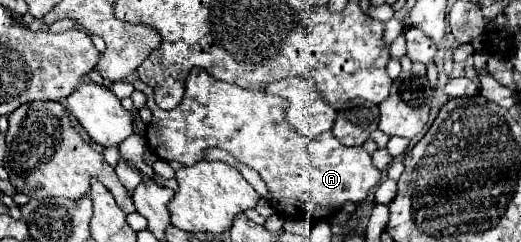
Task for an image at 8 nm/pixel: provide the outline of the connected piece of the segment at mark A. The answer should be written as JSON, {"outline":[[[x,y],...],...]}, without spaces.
{"outline":[[[202,68],[190,70],[182,102],[168,112],[156,106],[148,84],[136,80],[134,88],[146,94],[146,106],[154,114],[146,128],[146,142],[158,158],[192,166],[202,160],[206,148],[224,148],[240,164],[254,168],[262,176],[272,194],[270,204],[284,218],[298,218],[298,214],[314,220],[330,218],[346,202],[364,202],[368,192],[380,184],[382,174],[372,166],[370,154],[362,146],[342,146],[330,132],[318,136],[296,134],[286,120],[288,106],[284,98],[224,84]]]}

